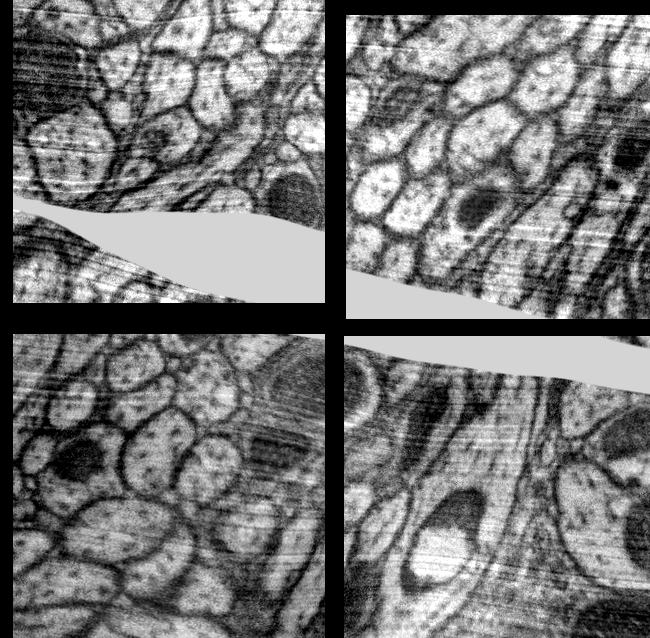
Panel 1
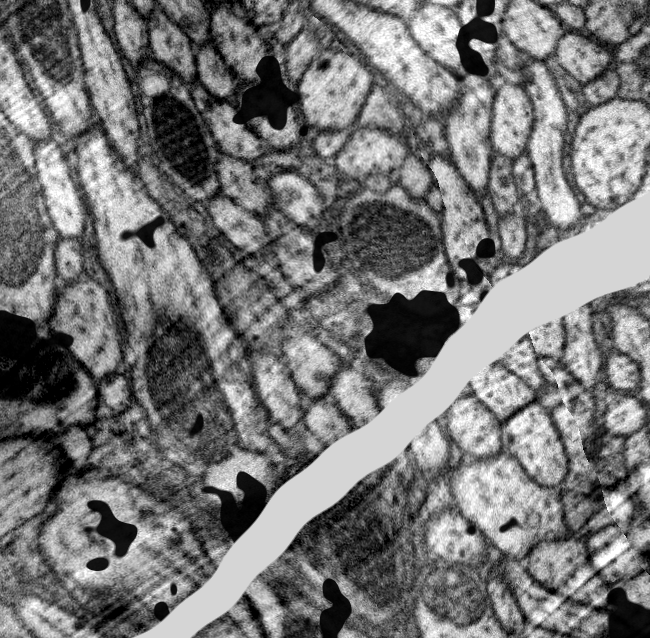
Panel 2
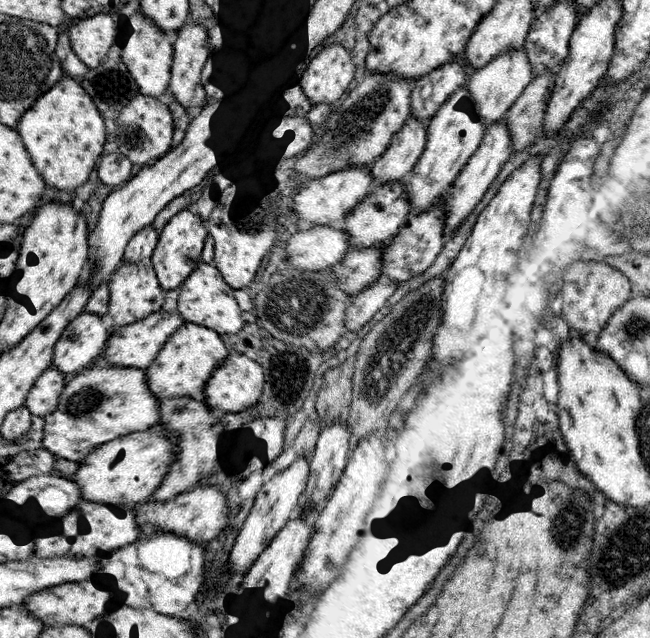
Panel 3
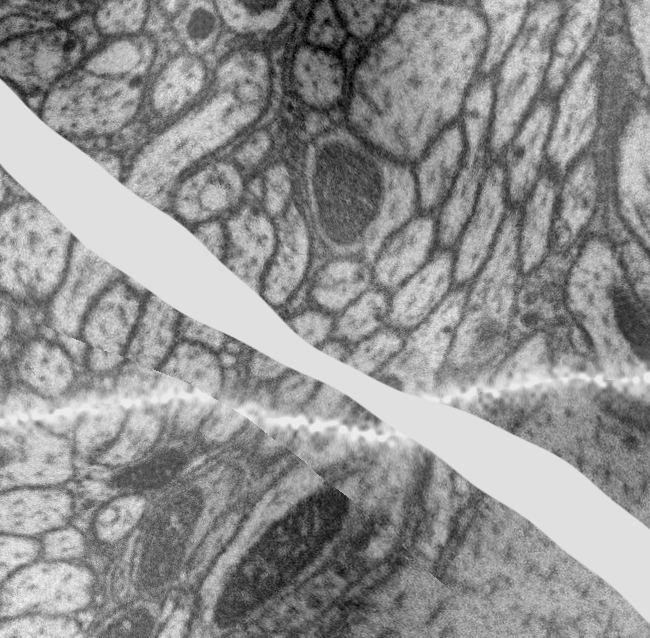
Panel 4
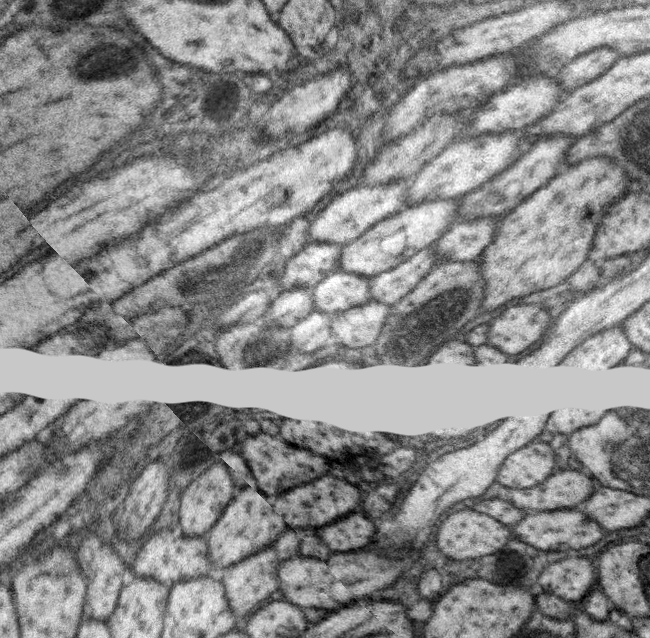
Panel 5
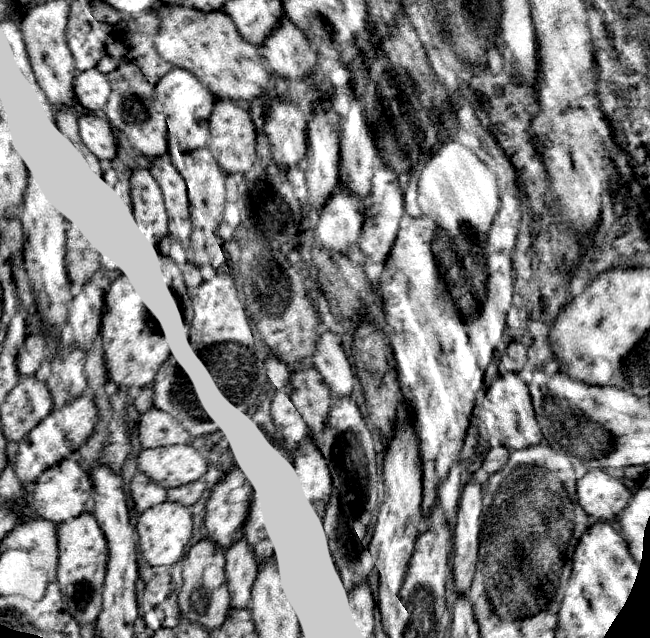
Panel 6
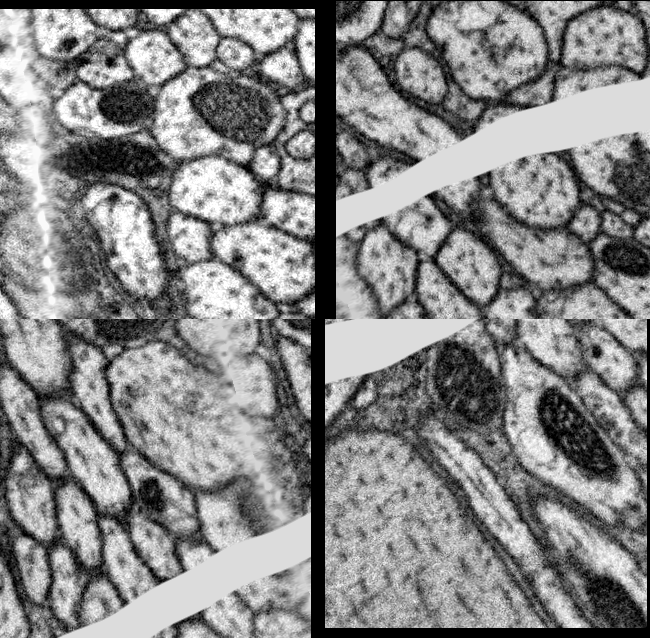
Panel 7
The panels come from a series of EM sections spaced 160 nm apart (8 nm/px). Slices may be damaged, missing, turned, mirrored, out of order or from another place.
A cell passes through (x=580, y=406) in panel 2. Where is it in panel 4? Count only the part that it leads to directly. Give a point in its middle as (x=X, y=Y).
(x=34, y=460)

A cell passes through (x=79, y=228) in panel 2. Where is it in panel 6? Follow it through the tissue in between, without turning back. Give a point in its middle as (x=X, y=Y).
(x=465, y=534)

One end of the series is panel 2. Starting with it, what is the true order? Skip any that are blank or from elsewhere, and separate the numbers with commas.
2, 6, 1, 3, 5, 4, 7

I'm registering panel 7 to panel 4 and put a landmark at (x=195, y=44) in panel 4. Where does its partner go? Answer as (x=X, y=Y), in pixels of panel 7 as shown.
(x=404, y=45)

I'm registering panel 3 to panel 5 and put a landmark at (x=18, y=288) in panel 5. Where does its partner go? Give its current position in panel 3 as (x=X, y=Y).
(x=371, y=624)

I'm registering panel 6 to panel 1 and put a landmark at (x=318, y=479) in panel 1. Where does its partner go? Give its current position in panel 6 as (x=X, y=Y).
(x=306, y=185)

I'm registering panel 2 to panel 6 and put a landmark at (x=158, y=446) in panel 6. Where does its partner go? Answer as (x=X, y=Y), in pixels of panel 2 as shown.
(x=405, y=158)

